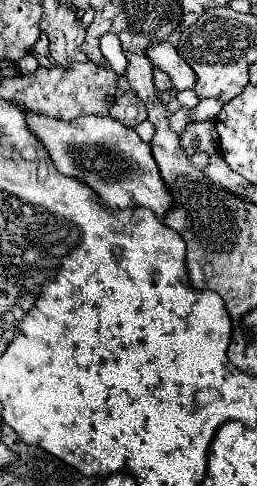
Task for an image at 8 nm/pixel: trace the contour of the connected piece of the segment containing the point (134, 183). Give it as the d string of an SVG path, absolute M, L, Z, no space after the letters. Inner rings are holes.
M26 110L26 126L32 130L32 134L36 134L44 150L50 154L56 170L88 184L104 206L116 210L142 206L150 208L160 220L172 208L172 194L164 190L164 180L160 178L160 170L152 158L150 144L142 142L132 128L122 126L118 120L110 116L84 116L64 122ZM104 166L120 166L118 180L110 176L104 180Z

